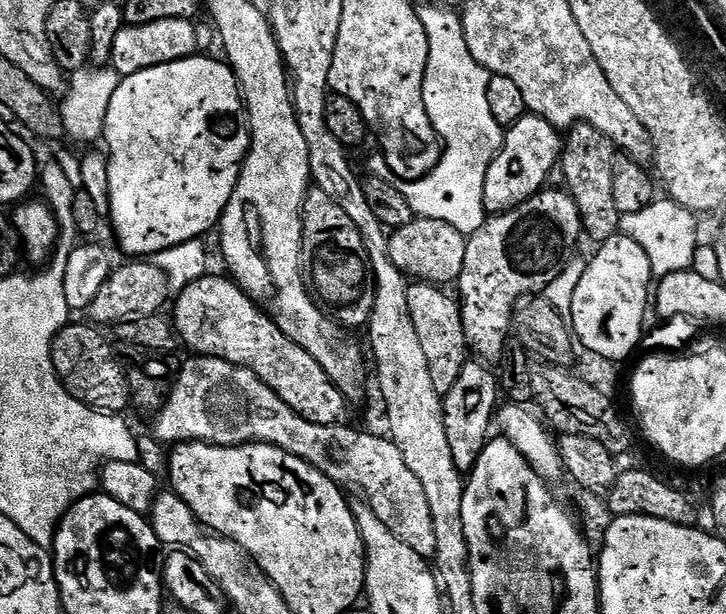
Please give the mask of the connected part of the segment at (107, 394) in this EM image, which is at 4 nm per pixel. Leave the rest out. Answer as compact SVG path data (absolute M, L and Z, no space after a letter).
M83 323L65 324L64 329L54 338L52 343L54 370L59 374L68 393L81 400L83 404L98 408L102 412L127 413L127 408L132 404L132 384L129 373L118 352L112 349L111 342L100 333L103 331L91 323Z

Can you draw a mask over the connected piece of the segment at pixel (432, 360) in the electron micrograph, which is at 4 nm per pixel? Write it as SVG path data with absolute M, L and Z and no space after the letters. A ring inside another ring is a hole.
M412 282L408 286L408 301L410 302L410 318L414 330L418 334L418 342L426 354L426 362L430 374L434 378L434 386L442 394L454 386L454 378L462 370L466 362L466 345L464 342L464 327L460 317L460 306L455 299L447 296L443 287L423 282Z

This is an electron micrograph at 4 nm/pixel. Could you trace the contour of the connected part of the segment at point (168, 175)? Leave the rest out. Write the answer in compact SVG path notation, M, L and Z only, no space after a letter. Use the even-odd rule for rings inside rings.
M193 54L181 60L166 62L162 66L150 66L146 70L138 70L138 74L123 77L110 101L110 108L106 111L102 144L108 153L108 216L110 221L112 220L112 232L116 235L121 250L128 255L125 257L154 258L157 253L169 249L170 246L207 237L207 232L211 228L213 231L219 225L220 217L230 202L230 194L234 194L236 189L240 167L248 157L248 125L244 111L244 97L240 91L240 84L236 81L236 75L223 59L215 60L212 56L200 55Z

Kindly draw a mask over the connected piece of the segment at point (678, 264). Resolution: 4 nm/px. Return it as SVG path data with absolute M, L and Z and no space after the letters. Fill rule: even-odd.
M671 198L653 199L650 206L637 212L626 212L620 217L620 232L634 238L638 246L646 252L652 267L653 277L659 278L674 272L686 272L694 262L694 250L698 243L696 237L697 213L686 210Z

